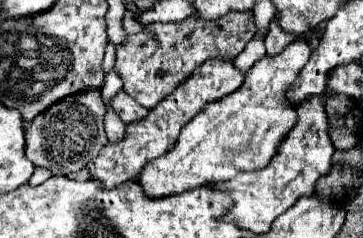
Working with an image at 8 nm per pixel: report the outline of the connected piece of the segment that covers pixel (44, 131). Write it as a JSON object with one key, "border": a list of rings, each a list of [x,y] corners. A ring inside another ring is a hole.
{"border":[[[87,88],[55,102],[31,122],[25,122],[27,158],[33,162],[33,166],[43,166],[55,176],[69,176],[83,170],[89,160],[93,160],[101,148],[109,144],[103,130],[103,116],[105,104],[101,100],[99,88]]]}

